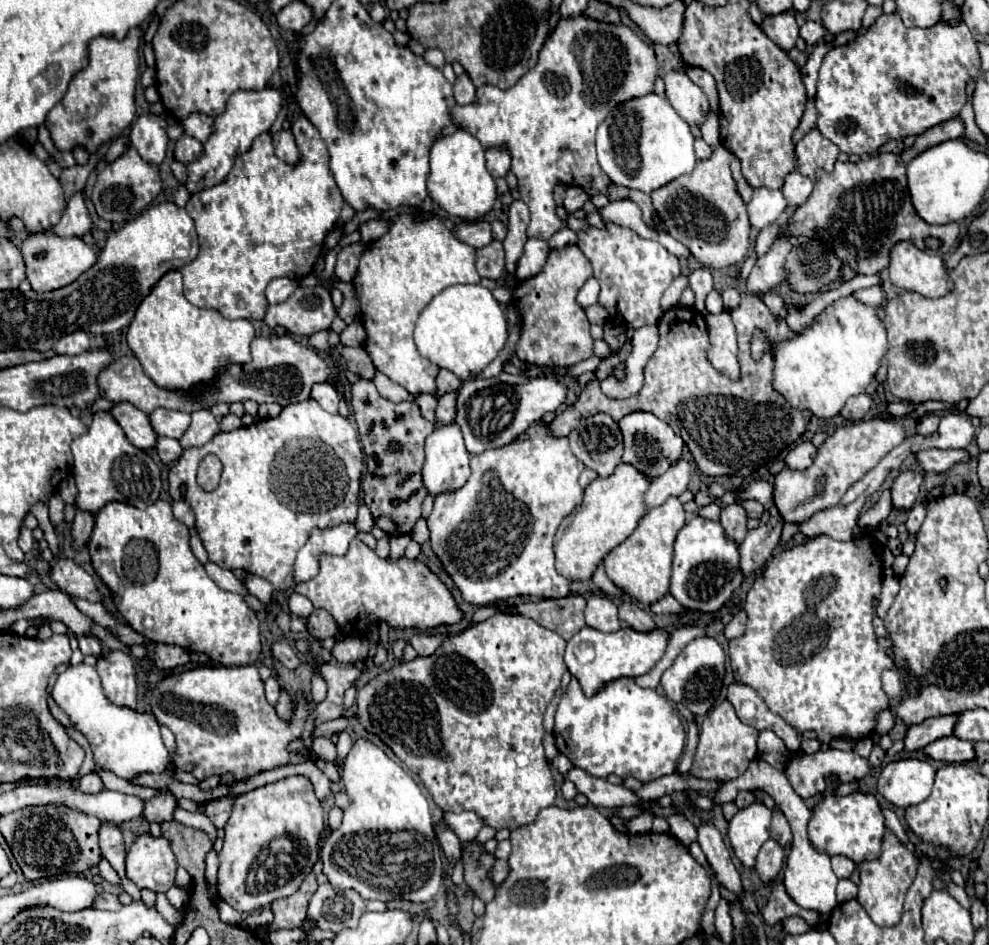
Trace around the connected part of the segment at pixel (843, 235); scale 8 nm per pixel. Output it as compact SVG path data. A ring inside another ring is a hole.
M896 154L864 158L858 164L836 162L832 172L818 170L814 192L790 220L788 232L824 240L858 274L878 274L888 268L888 250L900 240L910 240L932 256L946 254L958 240L956 222L932 226L916 214L906 186L906 168L898 164Z

